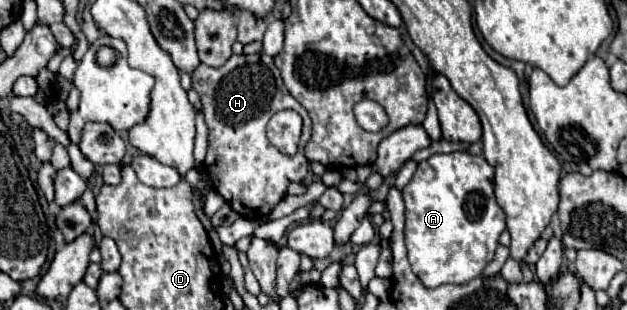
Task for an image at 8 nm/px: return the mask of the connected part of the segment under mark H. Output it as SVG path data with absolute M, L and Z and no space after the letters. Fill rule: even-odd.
M265 53L233 55L221 67L201 63L191 73L191 79L209 127L205 173L209 173L213 189L221 193L237 213L265 219L285 197L289 183L301 183L309 173L309 161L303 153L303 147L311 137L309 113L285 89L273 57ZM283 109L293 109L303 117L303 133L299 139L299 151L295 155L283 155L265 137L267 121L271 115Z

